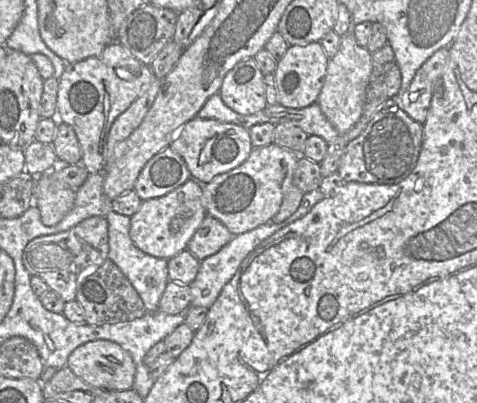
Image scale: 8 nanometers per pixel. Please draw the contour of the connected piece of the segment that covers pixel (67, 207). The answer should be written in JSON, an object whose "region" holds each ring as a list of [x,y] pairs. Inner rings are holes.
{"region":[[[51,173],[36,179],[35,204],[40,210],[41,220],[46,226],[55,226],[72,210],[77,189],[68,188],[54,179]]]}

